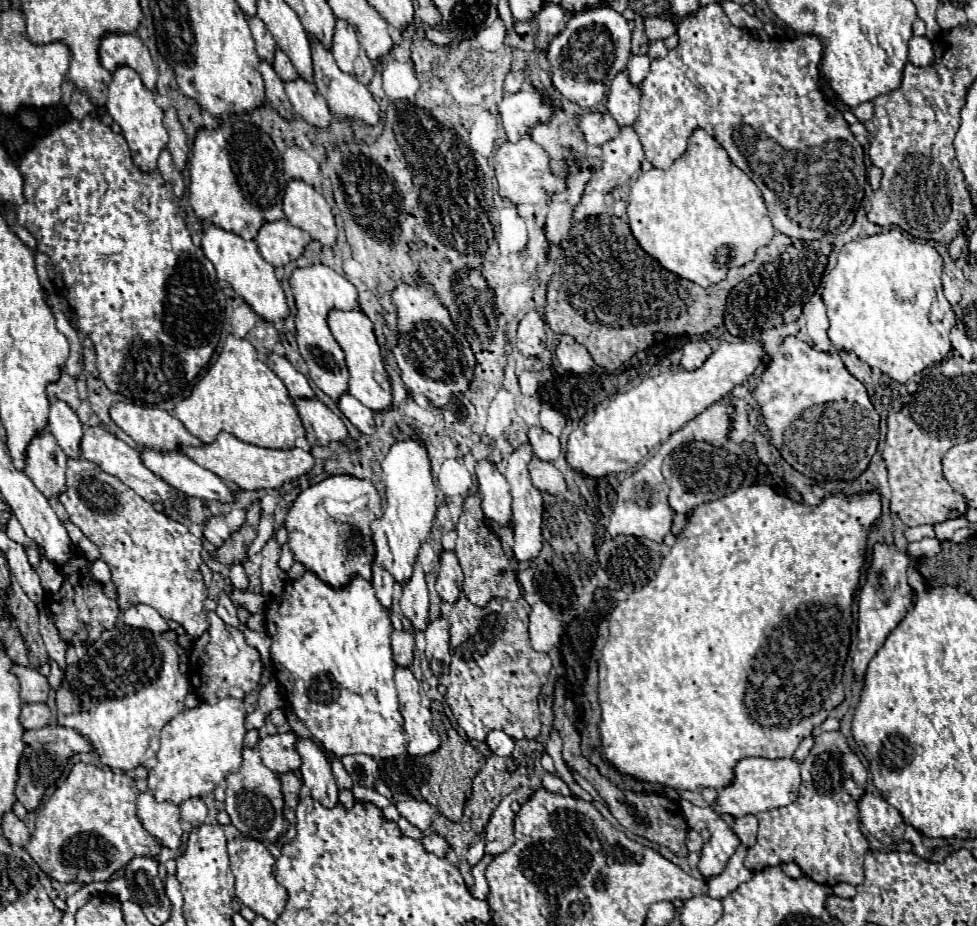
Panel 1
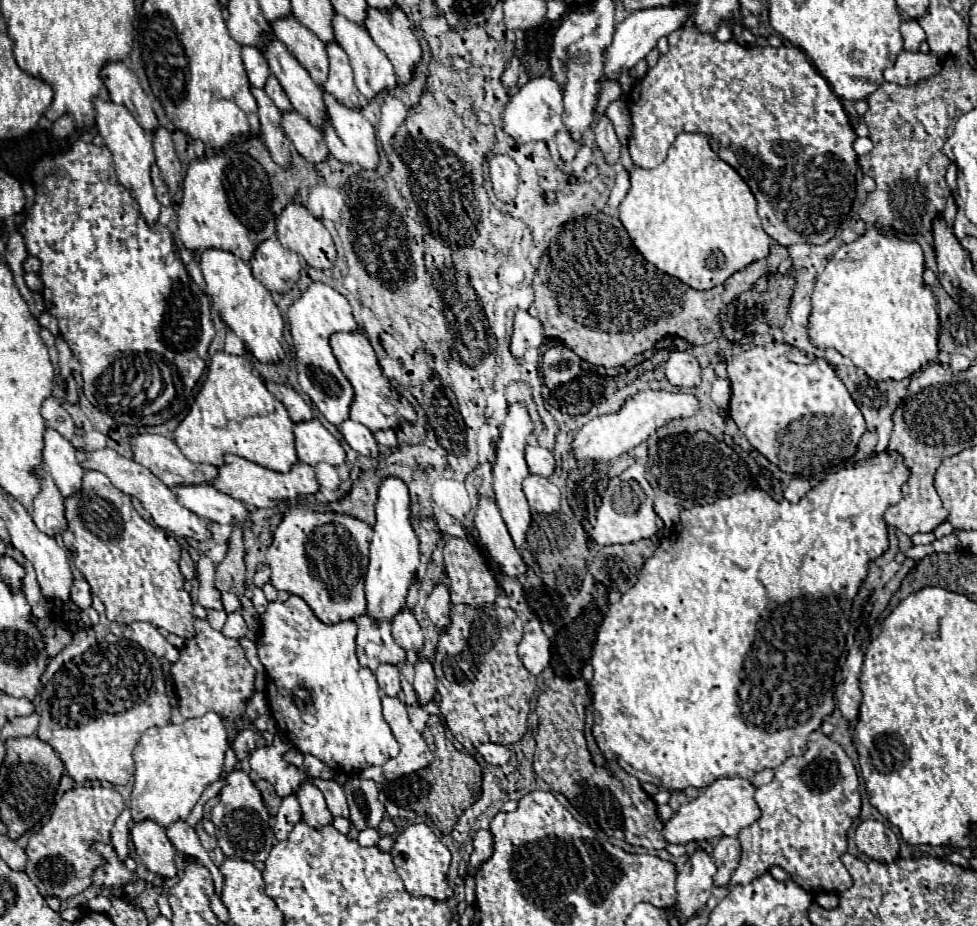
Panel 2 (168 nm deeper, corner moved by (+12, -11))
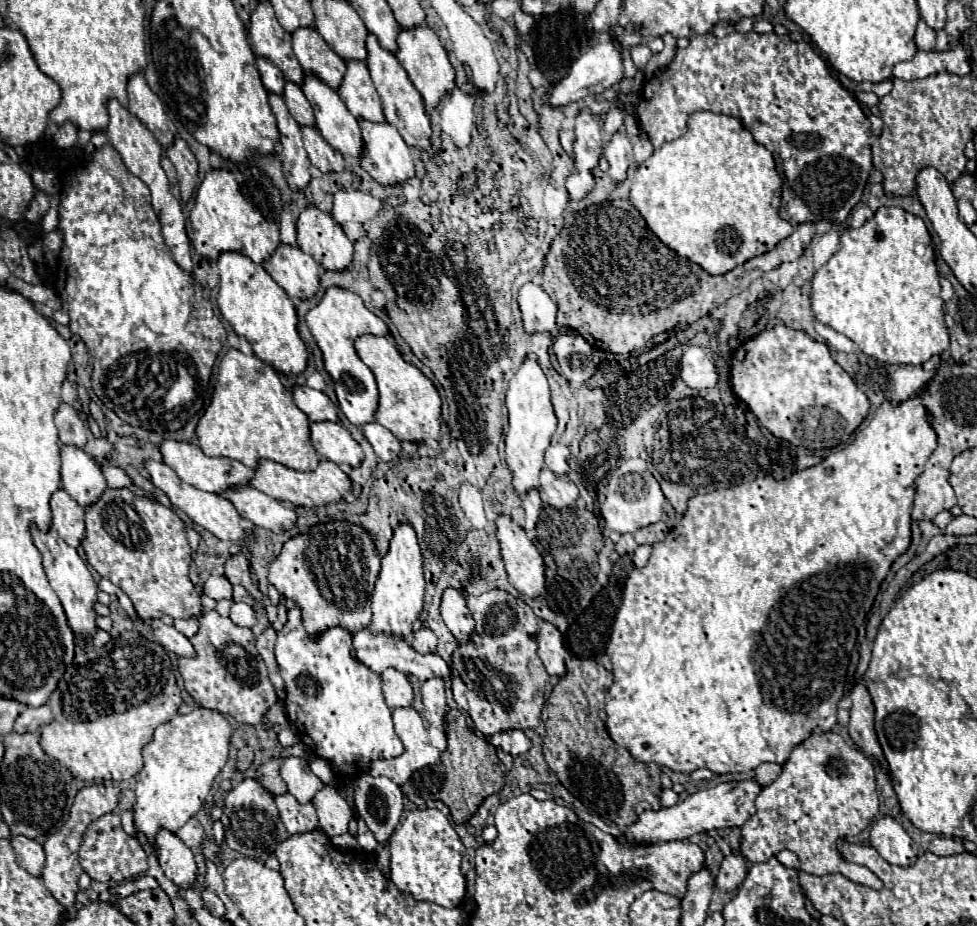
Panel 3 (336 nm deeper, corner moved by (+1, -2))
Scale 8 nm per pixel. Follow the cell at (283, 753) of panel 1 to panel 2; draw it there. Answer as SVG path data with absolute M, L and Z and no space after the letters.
M276 734L272 746L256 748L250 754L252 772L256 772L258 778L268 780L280 798L296 794L306 778L300 768L284 760L284 752L290 748L292 744L288 742L288 738L284 734Z

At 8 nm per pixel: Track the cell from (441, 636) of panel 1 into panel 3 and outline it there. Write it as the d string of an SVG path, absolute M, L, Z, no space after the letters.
M431 677L423 683L421 687L423 693L423 705L425 705L425 717L429 719L431 725L439 727L445 731L445 713L447 713L447 703L445 703L445 687L441 677Z

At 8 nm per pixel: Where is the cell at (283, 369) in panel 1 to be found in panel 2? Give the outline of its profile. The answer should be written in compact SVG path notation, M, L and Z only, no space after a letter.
M266 382L266 388L268 392L272 392L288 410L292 422L306 422L306 420L312 420L312 408L310 404L290 386L286 384L276 384L276 382Z

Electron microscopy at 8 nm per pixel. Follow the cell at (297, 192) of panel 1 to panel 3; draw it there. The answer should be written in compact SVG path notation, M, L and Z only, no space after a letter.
M307 205L297 219L297 245L311 253L323 269L341 271L353 261L353 243L325 211Z

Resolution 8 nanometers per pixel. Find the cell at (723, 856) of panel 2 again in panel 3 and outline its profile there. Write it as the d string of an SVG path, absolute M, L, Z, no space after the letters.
M731 853L731 855L727 855L723 859L723 863L719 867L719 875L715 879L717 889L721 889L721 891L733 891L733 889L737 889L743 883L745 875L747 875L745 859L739 853Z

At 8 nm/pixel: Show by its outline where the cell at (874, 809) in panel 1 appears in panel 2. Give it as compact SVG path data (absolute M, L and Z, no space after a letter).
M864 820L856 828L856 846L868 858L890 864L898 858L900 840L896 834L878 820Z

